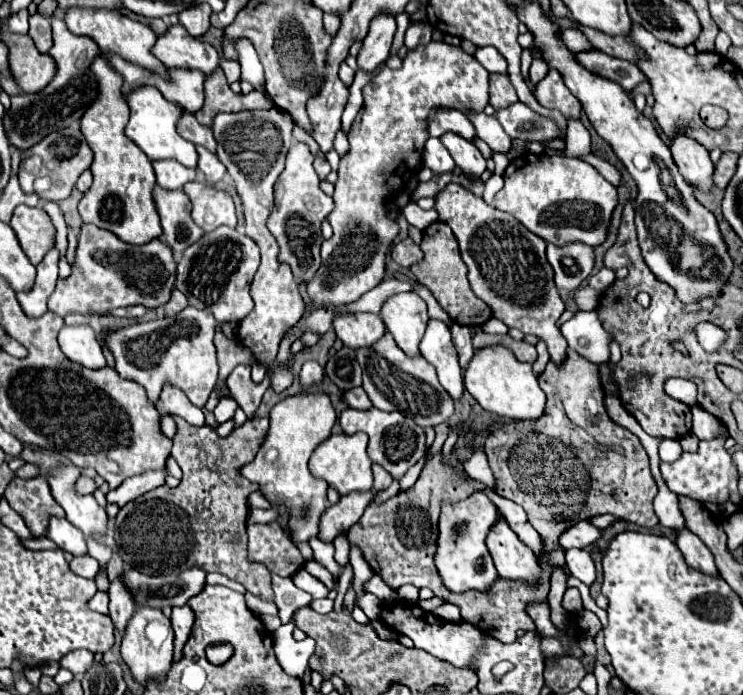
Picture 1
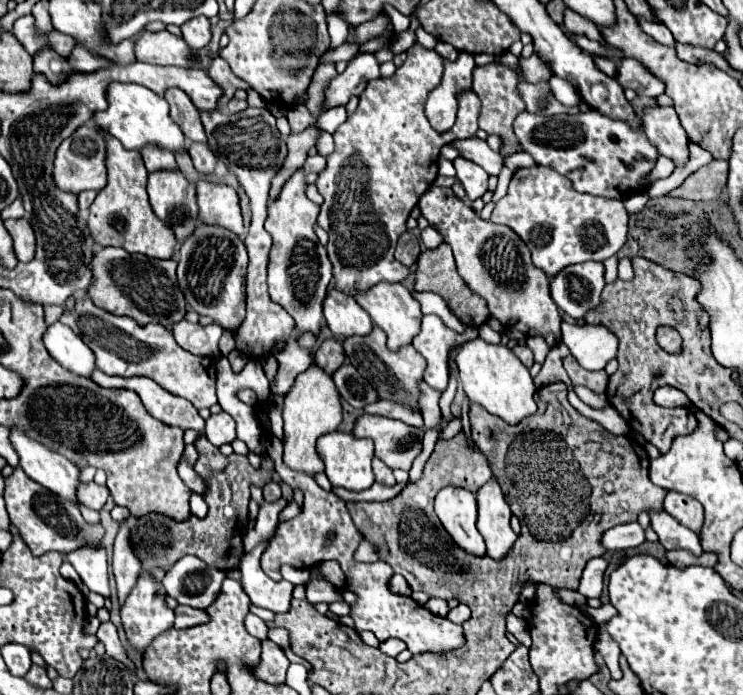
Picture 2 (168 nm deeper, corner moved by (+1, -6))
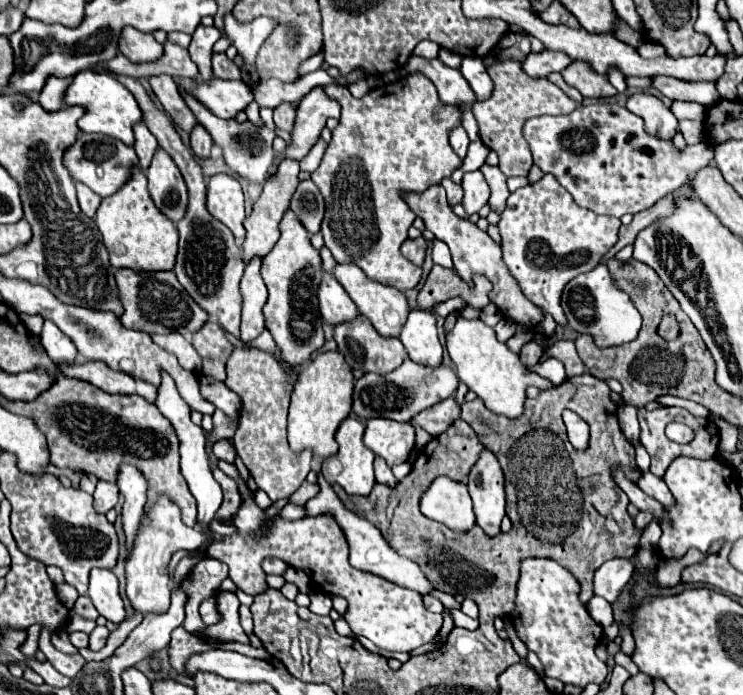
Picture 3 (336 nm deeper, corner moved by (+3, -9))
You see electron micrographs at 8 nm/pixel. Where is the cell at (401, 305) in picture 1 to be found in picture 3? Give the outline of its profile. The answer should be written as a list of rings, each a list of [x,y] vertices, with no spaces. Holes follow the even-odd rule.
[[[336,264],[332,274],[344,286],[344,290],[350,294],[350,298],[358,306],[358,312],[364,314],[382,336],[398,336],[400,334],[400,328],[404,326],[406,316],[410,312],[404,292],[400,292],[392,286],[384,286],[380,282],[370,280],[356,264]]]

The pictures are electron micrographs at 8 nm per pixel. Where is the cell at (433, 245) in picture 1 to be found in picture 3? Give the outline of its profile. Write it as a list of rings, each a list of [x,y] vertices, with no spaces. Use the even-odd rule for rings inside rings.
[[[434,266],[432,272],[428,274],[428,280],[422,292],[418,294],[418,306],[431,310],[435,305],[435,296],[438,302],[460,296],[468,302],[468,306],[474,306],[474,308],[484,308],[490,302],[488,294],[476,292],[454,270],[448,270],[442,266]]]

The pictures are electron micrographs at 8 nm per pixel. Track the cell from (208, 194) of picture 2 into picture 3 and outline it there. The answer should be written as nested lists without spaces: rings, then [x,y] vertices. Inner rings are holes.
[[[216,174],[210,178],[208,210],[214,218],[224,222],[238,240],[244,238],[244,194],[238,178],[230,174]]]

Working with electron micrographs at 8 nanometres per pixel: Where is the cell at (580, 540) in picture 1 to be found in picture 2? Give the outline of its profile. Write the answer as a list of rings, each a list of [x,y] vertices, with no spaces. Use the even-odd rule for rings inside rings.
[[[638,523],[630,525],[618,525],[608,529],[602,535],[602,547],[608,551],[614,549],[628,549],[628,547],[638,547],[644,543],[644,529]]]

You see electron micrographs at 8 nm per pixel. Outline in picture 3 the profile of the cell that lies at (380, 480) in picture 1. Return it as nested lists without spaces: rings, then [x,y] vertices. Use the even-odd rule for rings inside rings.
[[[376,456],[376,460],[374,460],[374,470],[376,470],[376,482],[380,482],[380,484],[386,484],[386,486],[396,486],[396,478],[394,478],[394,474],[392,474],[392,470],[390,470],[390,466],[384,462],[384,458],[380,458],[380,456]]]

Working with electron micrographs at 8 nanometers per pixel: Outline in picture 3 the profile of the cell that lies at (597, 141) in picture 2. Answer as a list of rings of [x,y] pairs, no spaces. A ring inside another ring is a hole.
[[[590,104],[580,106],[566,116],[536,116],[530,118],[524,126],[526,142],[530,144],[534,164],[540,166],[544,174],[552,174],[558,182],[572,194],[574,202],[582,208],[588,208],[596,214],[622,218],[624,214],[636,214],[652,204],[656,204],[666,194],[684,186],[700,168],[708,166],[714,158],[710,144],[700,142],[678,150],[672,140],[662,140],[644,130],[644,122],[618,104]]]

